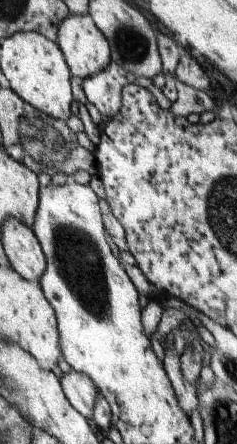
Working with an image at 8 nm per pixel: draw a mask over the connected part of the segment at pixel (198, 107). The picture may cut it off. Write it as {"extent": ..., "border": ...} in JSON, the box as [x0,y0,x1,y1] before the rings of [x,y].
{"extent":[169,74,218,118],"border":[[[174,74],[174,84],[177,88],[177,99],[172,103],[169,110],[174,116],[182,118],[190,114],[202,114],[202,112],[217,112],[218,108],[214,100],[204,90],[198,90],[192,86],[186,86],[180,82]]]}

